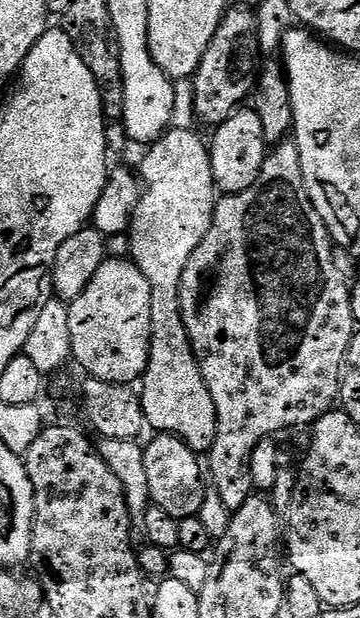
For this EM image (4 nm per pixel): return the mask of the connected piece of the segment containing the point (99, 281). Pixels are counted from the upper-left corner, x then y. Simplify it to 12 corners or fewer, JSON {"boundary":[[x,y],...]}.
{"boundary":[[108,258],[67,307],[84,375],[135,384],[151,351],[151,293]]}

